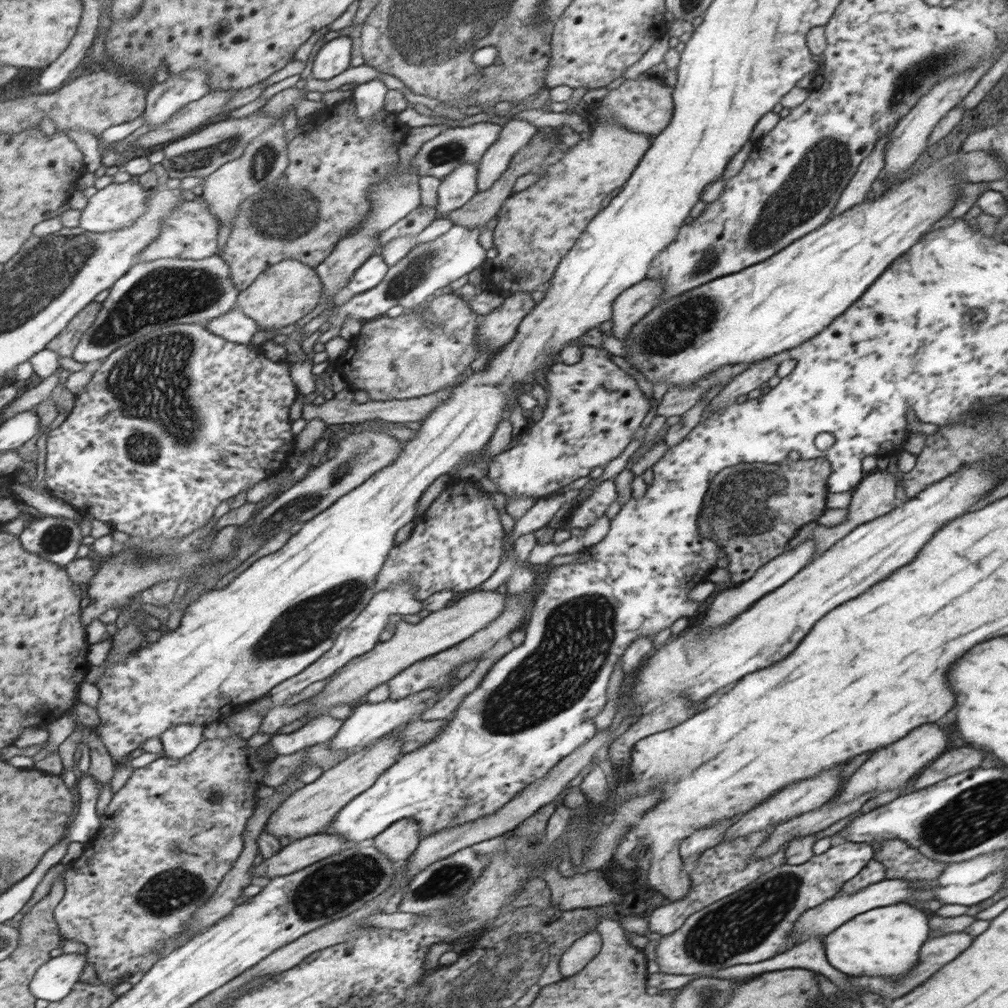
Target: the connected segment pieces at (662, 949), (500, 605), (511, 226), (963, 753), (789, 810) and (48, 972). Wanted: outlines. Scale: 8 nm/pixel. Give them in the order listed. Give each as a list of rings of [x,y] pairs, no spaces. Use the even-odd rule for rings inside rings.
[[[836,842],[823,853],[819,855],[813,855],[808,861],[803,862],[799,865],[777,865],[773,869],[767,871],[766,873],[761,874],[759,878],[756,878],[755,881],[750,882],[749,885],[744,886],[741,890],[738,890],[737,893],[728,894],[726,897],[720,898],[718,901],[712,902],[710,906],[705,906],[701,910],[690,914],[690,916],[683,921],[683,924],[680,929],[672,933],[671,935],[661,936],[658,941],[658,945],[655,946],[655,963],[659,968],[659,973],[670,974],[670,975],[689,975],[689,974],[699,974],[705,976],[709,972],[715,972],[715,970],[722,970],[722,968],[729,968],[729,966],[736,966],[737,964],[755,964],[755,962],[763,962],[763,960],[768,960],[773,958],[777,953],[783,953],[786,950],[789,950],[791,947],[795,946],[795,938],[792,938],[791,930],[794,925],[795,919],[801,914],[805,913],[806,910],[816,907],[817,905],[823,904],[831,897],[838,894],[841,891],[842,885],[845,884],[850,878],[857,876],[859,872],[866,866],[866,862],[873,858],[873,853],[869,844],[864,842]]]
[[[473,591],[458,598],[450,606],[444,606],[438,611],[430,612],[416,624],[405,623],[399,619],[394,624],[394,630],[391,632],[391,635],[385,641],[378,641],[369,652],[347,661],[347,664],[336,672],[336,676],[332,676],[327,686],[317,696],[310,698],[310,706],[307,710],[308,716],[312,716],[311,710],[320,710],[320,712],[328,714],[331,707],[337,706],[337,704],[354,705],[363,694],[367,694],[376,686],[386,683],[390,678],[397,676],[402,670],[413,665],[414,662],[421,661],[422,658],[431,657],[434,654],[441,653],[442,650],[451,649],[453,646],[459,645],[475,633],[483,630],[491,621],[497,619],[505,610],[507,601],[507,596],[499,595],[495,591]]]
[[[613,121],[599,123],[591,129],[589,139],[581,139],[573,147],[564,149],[563,156],[549,165],[534,184],[525,190],[512,193],[502,202],[492,231],[492,242],[497,249],[497,256],[488,260],[480,271],[484,279],[482,290],[504,295],[511,292],[532,292],[540,289],[540,284],[550,280],[558,263],[571,250],[575,239],[581,236],[587,224],[599,212],[603,198],[629,180],[630,174],[650,148],[653,135],[634,132],[622,125]]]
[[[963,745],[961,748],[950,749],[945,754],[940,754],[935,762],[931,763],[921,774],[916,775],[914,790],[925,788],[935,784],[945,777],[965,772],[970,768],[975,768],[983,758],[983,749],[975,746]]]
[[[845,764],[835,766],[835,768],[831,768],[831,770],[825,770],[823,774],[817,774],[817,776],[811,778],[804,778],[802,781],[795,781],[789,786],[784,786],[781,790],[778,790],[777,793],[766,798],[761,804],[758,804],[753,809],[738,816],[737,821],[724,830],[721,841],[733,840],[738,836],[747,836],[748,834],[759,832],[767,828],[770,824],[776,825],[782,823],[786,818],[792,819],[795,816],[819,808],[824,802],[833,798],[836,790],[841,788],[843,782],[845,782],[845,779],[841,780],[839,777],[839,772],[841,772],[844,765]]]
[[[65,954],[52,958],[39,968],[35,979],[31,981],[30,991],[37,999],[58,1002],[64,1000],[88,965],[88,958],[83,954]]]

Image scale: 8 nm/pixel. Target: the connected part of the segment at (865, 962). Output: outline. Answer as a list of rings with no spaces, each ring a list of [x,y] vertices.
[[[905,903],[872,908],[841,923],[823,938],[826,962],[851,976],[901,978],[917,960],[917,950],[927,938],[927,916]]]

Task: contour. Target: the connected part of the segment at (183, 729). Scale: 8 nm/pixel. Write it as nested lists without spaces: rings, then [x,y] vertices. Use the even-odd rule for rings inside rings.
[[[182,724],[167,730],[161,739],[166,756],[175,760],[189,757],[205,740],[204,728],[198,724]]]

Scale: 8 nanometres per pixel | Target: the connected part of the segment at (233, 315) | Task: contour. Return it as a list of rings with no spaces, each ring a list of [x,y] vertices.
[[[236,307],[230,313],[224,314],[219,318],[214,318],[205,326],[213,332],[214,335],[219,335],[225,340],[250,345],[259,330],[262,328],[250,316],[247,316],[241,308]]]

